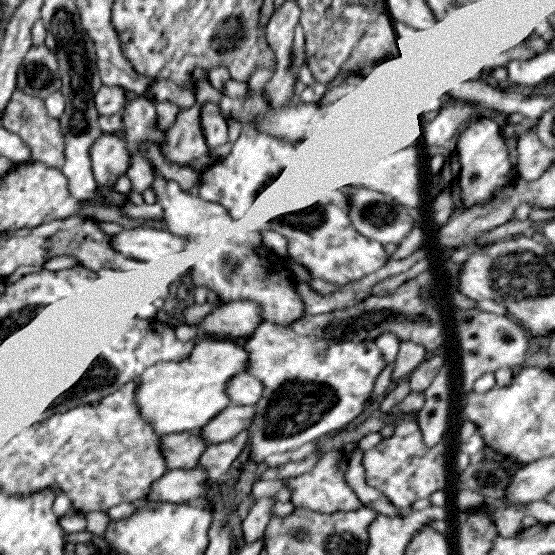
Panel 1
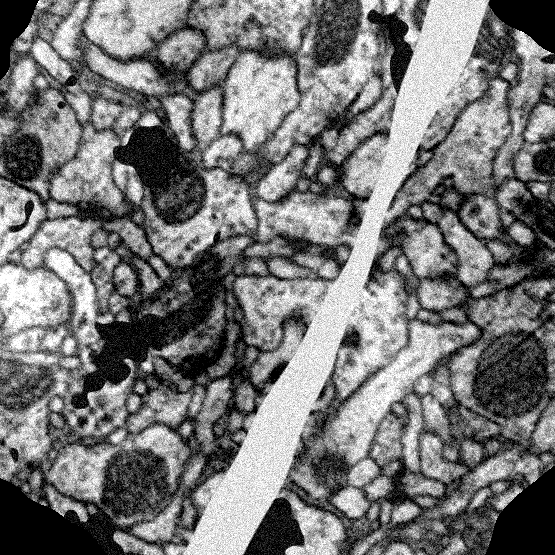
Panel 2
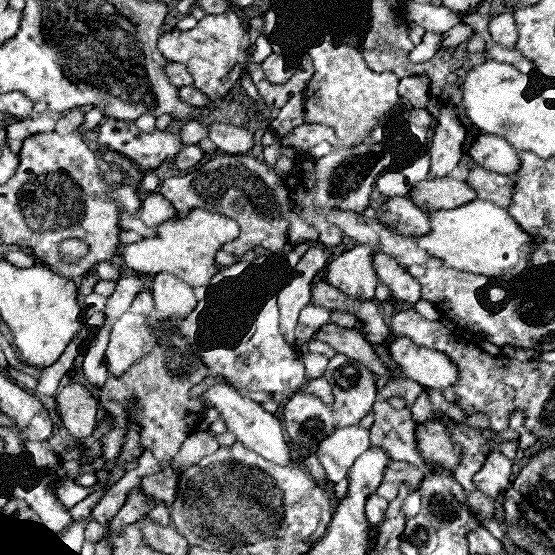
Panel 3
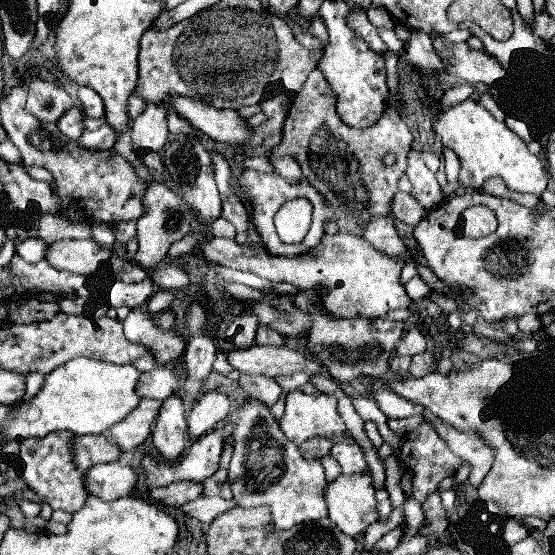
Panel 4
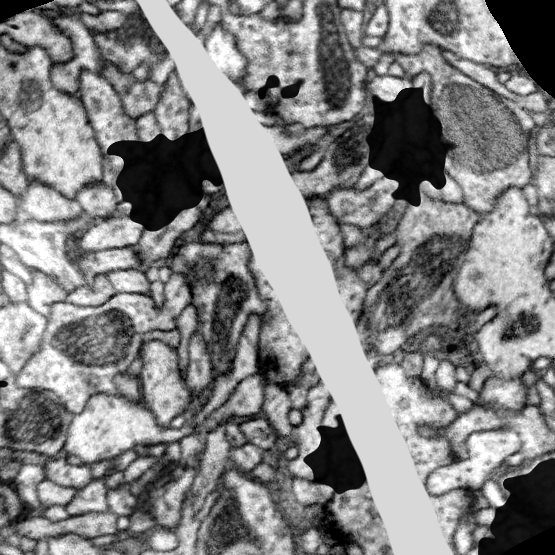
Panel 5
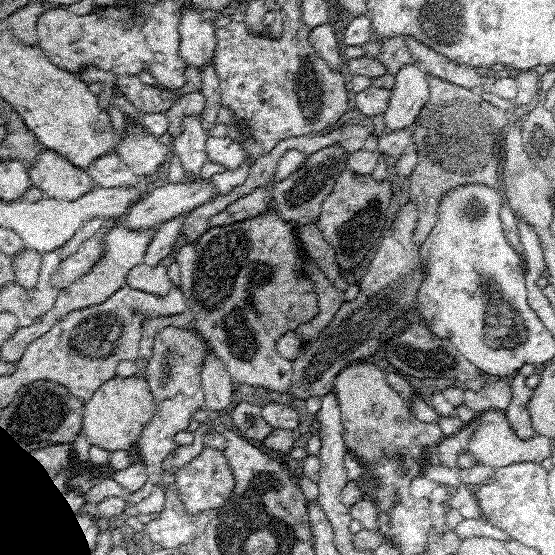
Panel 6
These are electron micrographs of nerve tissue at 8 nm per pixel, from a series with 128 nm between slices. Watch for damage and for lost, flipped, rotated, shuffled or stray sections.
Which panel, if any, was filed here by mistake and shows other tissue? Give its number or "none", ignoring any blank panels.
none

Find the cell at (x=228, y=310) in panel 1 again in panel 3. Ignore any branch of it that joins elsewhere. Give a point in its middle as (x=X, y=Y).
(x=402, y=286)

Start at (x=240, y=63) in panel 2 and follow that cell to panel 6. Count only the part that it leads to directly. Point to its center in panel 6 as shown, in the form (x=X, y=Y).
(x=62, y=114)

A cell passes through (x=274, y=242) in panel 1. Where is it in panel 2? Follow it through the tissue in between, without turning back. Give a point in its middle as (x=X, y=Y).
(x=327, y=271)

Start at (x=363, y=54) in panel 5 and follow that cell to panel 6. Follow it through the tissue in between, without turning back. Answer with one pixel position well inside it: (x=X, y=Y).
(x=370, y=68)

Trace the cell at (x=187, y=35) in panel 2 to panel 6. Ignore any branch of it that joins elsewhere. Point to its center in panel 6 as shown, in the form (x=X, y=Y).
(x=9, y=181)

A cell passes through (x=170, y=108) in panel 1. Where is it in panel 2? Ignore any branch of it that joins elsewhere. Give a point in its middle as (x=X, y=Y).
(x=474, y=261)

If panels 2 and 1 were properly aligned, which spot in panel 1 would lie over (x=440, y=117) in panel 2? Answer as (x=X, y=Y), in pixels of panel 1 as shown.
(x=48, y=237)

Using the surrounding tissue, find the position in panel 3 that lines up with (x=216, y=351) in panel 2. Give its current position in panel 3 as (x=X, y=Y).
(x=189, y=249)

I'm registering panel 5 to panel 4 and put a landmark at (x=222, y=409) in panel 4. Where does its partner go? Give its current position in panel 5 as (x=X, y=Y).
(x=125, y=286)

